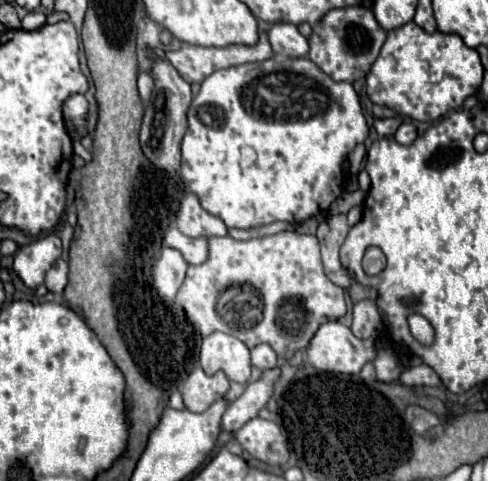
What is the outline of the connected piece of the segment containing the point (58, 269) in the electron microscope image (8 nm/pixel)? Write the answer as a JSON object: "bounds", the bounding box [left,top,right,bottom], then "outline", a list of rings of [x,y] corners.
{"bounds":[46,258,68,294],"outline":[[[60,258],[56,260],[56,264],[52,264],[52,268],[46,272],[46,288],[52,292],[52,294],[62,294],[64,288],[66,288],[66,276],[68,276],[68,264]]]}

